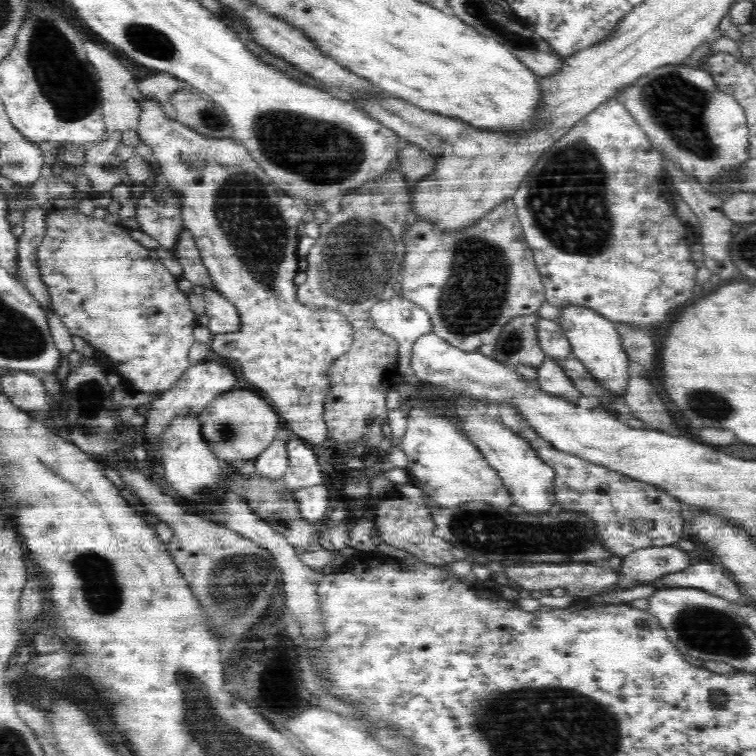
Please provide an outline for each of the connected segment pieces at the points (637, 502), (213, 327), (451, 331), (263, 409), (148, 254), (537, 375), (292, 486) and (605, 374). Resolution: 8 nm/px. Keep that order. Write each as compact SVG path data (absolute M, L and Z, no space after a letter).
M539 434L531 445L539 457L555 469L555 503L561 510L587 514L593 520L599 543L613 556L623 558L640 548L673 545L687 537L686 520L680 513L681 501L661 487L636 480L602 464L592 464L590 460L570 452L562 452Z
M203 287L204 314L209 318L207 327L212 336L236 332L241 325L238 309L214 287Z
M513 200L501 202L468 228L443 232L430 220L419 220L417 217L413 224L404 222L400 235L405 246L405 258L398 277L401 282L400 294L430 315L436 336L443 337L464 352L479 352L492 357L504 325L516 317L538 312L545 301L542 276L525 239Z
M234 390L222 393L212 400L200 416L203 439L210 444L211 451L230 467L248 460L256 460L274 442L283 422L278 422L278 414L272 410L254 391Z
M64 208L58 214L46 216L45 219L46 234L37 248L39 272L44 284L48 287L53 310L59 315L60 320L68 328L69 333L74 336L80 336L88 344L91 344L99 357L106 357L106 360L110 362L110 366L114 366L114 370L122 378L123 386L128 390L154 393L155 396L158 396L158 393L161 395L166 390L174 388L176 382L188 370L190 364L188 350L196 342L196 339L194 339L194 327L197 315L191 311L188 294L182 294L182 291L178 290L178 278L174 278L174 275L158 259L156 249L148 250L148 248L142 247L137 241L134 242L130 238L130 234L124 230L124 226L116 223L106 224L104 219L96 220L96 218L90 218L90 215L82 216L82 214L76 214L72 208Z
M546 358L532 376L538 388L551 395L562 397L571 404L577 404L578 398L582 396L556 359Z
M291 437L287 442L288 466L283 476L286 492L322 484L322 471L318 458L307 441Z
M568 306L560 310L557 323L568 337L571 350L580 362L584 363L592 378L604 388L606 395L624 394L630 379L629 368L633 367L633 364L624 350L620 333L616 331L616 324L592 309L578 306Z

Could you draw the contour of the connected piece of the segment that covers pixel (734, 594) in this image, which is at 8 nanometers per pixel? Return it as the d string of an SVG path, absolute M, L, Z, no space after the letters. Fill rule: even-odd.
M698 562L688 567L688 570L670 573L648 583L656 589L662 586L674 586L680 588L698 588L705 590L714 596L724 598L728 602L740 606L742 595L739 585L736 586L720 566L712 566L710 562Z

